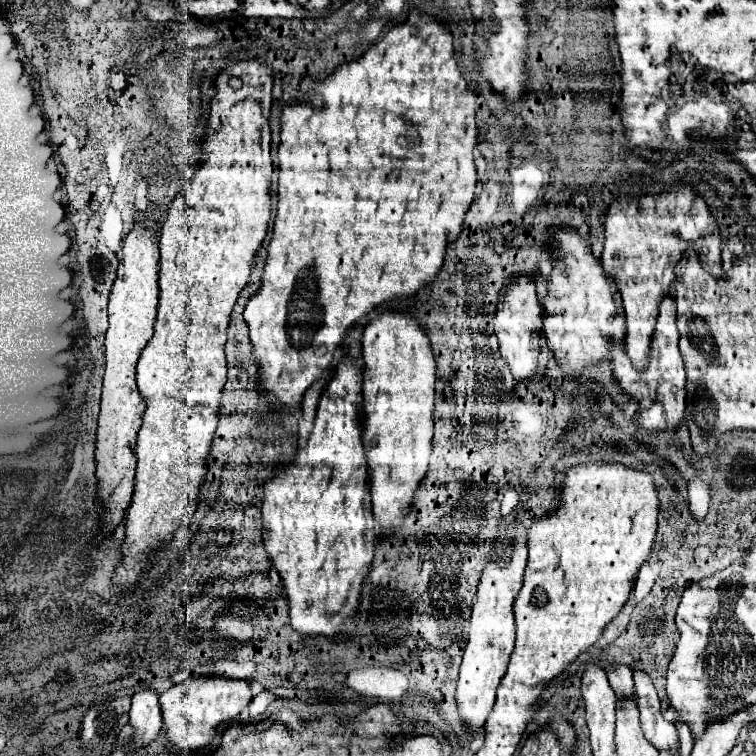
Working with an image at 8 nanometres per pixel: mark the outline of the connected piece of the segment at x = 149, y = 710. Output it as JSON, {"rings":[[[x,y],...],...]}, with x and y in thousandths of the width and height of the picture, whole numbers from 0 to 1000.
{"rings":[[[188,911],[177,917],[172,956],[180,964],[180,985],[196,985],[201,978],[206,978],[209,967],[214,964],[214,940],[209,933],[209,919],[201,911]]]}

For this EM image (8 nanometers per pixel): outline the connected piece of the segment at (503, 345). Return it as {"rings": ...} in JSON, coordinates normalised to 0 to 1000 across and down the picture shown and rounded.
{"rings":[[[683,366],[669,385],[659,393],[653,417],[653,438],[661,451],[661,467],[669,478],[680,504],[693,504],[712,496],[714,443],[717,443],[717,406],[709,393],[709,377],[704,366]]]}

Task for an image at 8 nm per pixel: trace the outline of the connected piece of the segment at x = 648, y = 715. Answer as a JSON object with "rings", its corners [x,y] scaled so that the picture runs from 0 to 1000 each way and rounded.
{"rings":[[[836,885],[836,890],[839,917],[847,935],[847,959],[854,978],[870,991],[897,988],[897,970],[892,964],[892,956],[881,956],[881,951],[873,943],[873,925],[860,893],[847,885]]]}

